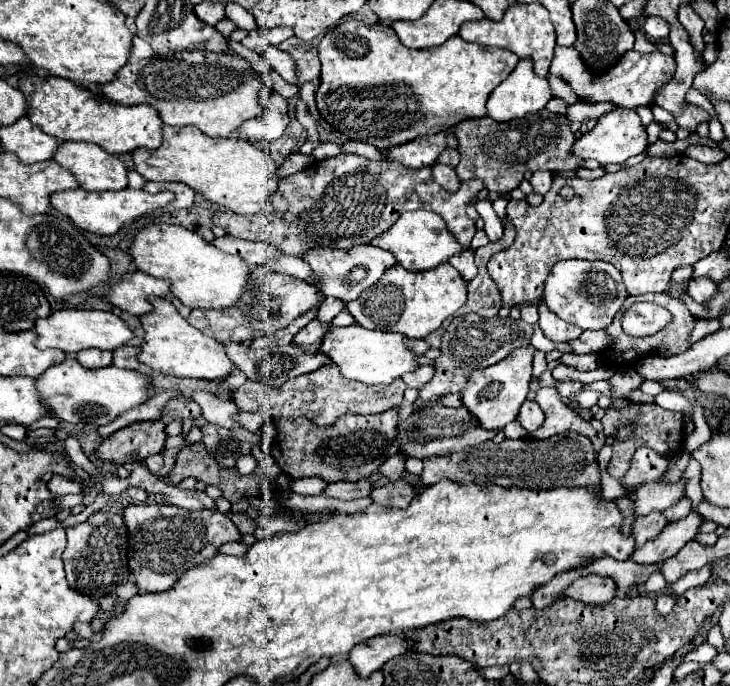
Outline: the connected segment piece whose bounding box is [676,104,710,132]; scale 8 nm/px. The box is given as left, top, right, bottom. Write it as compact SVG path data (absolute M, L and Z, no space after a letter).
M688 104L688 108L686 108L686 112L684 114L680 114L680 116L676 116L676 124L678 124L679 128L688 128L688 130L697 129L697 126L703 121L709 121L710 116L708 112L704 112L702 108L698 108L698 106L694 106L694 104Z

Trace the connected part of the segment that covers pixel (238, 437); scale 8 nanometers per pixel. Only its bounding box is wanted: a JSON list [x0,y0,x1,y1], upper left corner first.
[202,424,260,468]

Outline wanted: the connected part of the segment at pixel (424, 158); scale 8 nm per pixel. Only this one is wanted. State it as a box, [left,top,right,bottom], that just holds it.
[388,134,446,168]

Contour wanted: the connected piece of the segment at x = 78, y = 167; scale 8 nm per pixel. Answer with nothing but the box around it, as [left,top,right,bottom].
[54,142,128,190]

